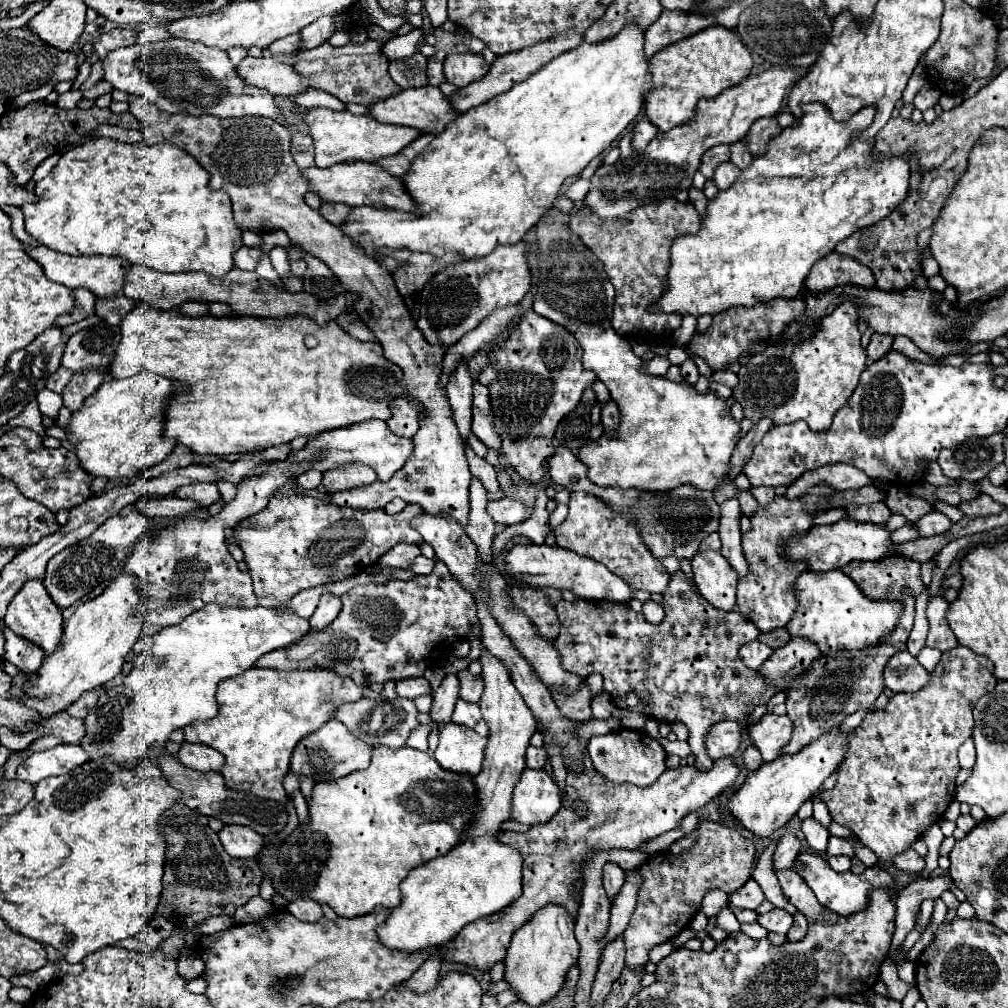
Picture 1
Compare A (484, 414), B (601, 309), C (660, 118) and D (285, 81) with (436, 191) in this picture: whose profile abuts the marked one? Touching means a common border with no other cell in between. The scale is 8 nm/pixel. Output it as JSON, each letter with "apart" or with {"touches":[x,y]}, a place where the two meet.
{"A":"apart","B":{"touches":[542,215]},"C":{"touches":[652,82]},"D":"apart"}

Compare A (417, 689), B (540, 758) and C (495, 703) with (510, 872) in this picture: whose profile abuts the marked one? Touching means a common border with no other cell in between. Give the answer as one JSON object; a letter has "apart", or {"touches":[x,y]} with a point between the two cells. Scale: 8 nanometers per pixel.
{"A":"apart","B":"apart","C":{"touches":[481,835]}}

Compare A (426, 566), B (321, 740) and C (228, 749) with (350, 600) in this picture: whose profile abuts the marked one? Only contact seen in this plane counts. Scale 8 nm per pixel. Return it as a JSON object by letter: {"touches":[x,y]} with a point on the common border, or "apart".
{"A":{"touches":[430,572]},"B":"apart","C":{"touches":[315,666]}}

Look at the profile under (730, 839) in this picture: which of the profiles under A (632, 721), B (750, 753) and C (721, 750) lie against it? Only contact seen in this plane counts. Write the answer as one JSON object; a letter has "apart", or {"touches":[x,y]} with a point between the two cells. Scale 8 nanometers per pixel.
{"A":"apart","B":"apart","C":"apart"}

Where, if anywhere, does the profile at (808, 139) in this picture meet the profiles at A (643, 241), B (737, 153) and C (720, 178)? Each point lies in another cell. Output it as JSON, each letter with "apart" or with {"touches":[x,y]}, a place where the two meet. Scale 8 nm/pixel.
{"A":{"touches":[668,273]},"B":{"touches":[750,165]},"C":{"touches":[733,183]}}

